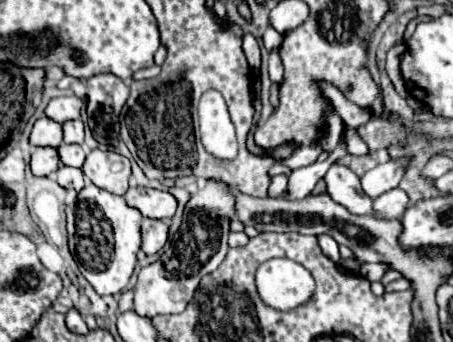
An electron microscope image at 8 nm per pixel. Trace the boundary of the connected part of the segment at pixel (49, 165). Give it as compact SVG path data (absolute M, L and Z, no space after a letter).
M35 148L31 156L31 170L35 176L51 176L59 168L59 154L55 148Z

